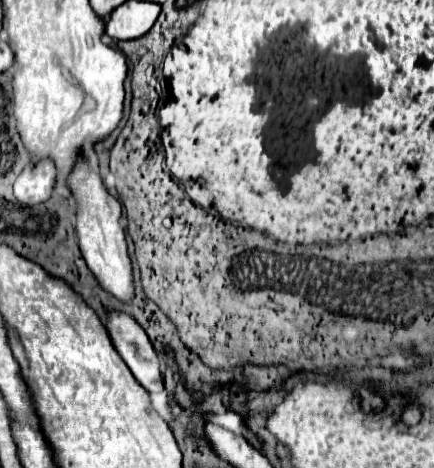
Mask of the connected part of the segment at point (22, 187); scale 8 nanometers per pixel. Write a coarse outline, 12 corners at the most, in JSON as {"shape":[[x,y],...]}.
{"shape":[[50,159],[22,171],[14,183],[20,207],[52,197],[56,169]]}

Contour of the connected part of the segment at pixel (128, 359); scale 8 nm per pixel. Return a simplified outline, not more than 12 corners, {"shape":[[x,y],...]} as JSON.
{"shape":[[110,313],[116,351],[148,393],[164,389],[162,365],[134,317]]}

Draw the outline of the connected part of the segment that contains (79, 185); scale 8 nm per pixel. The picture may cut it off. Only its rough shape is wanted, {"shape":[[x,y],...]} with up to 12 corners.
{"shape":[[78,161],[76,197],[82,257],[100,287],[134,299],[122,207],[104,191],[98,163]]}

